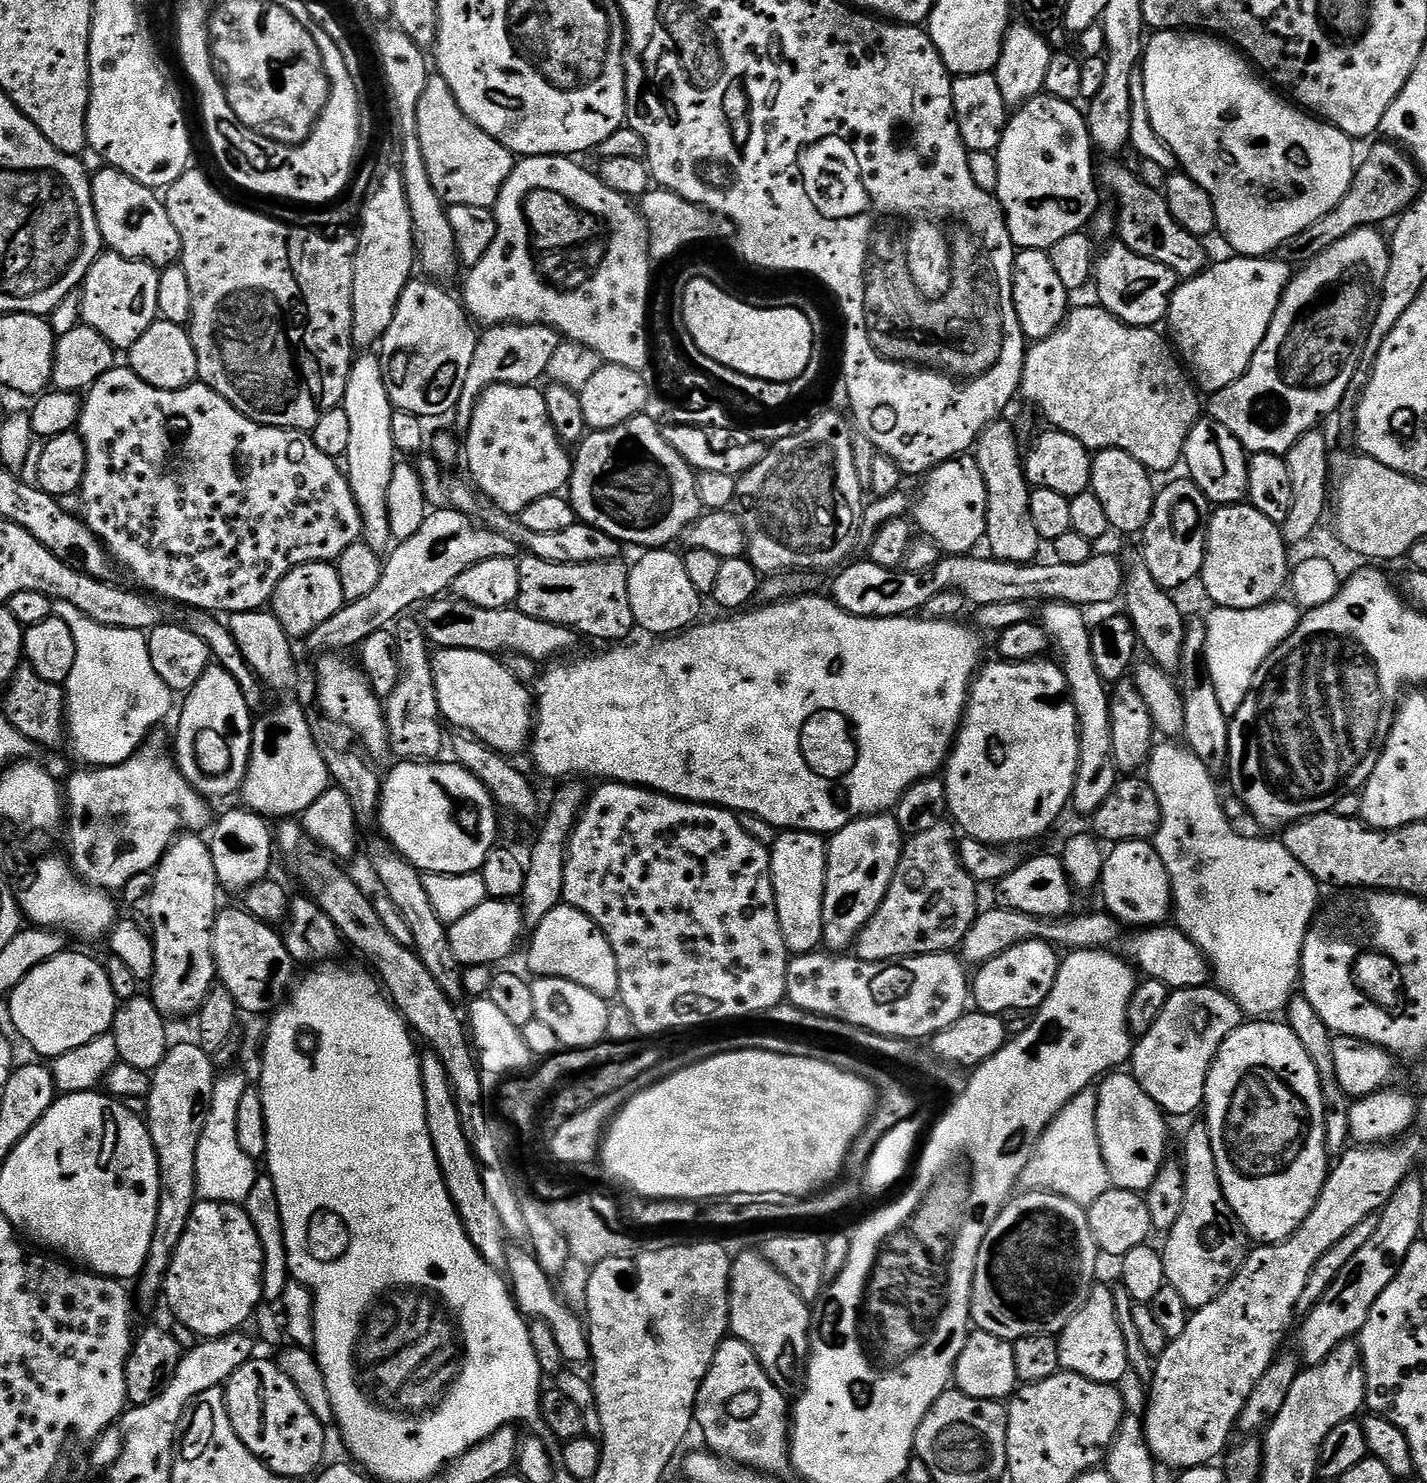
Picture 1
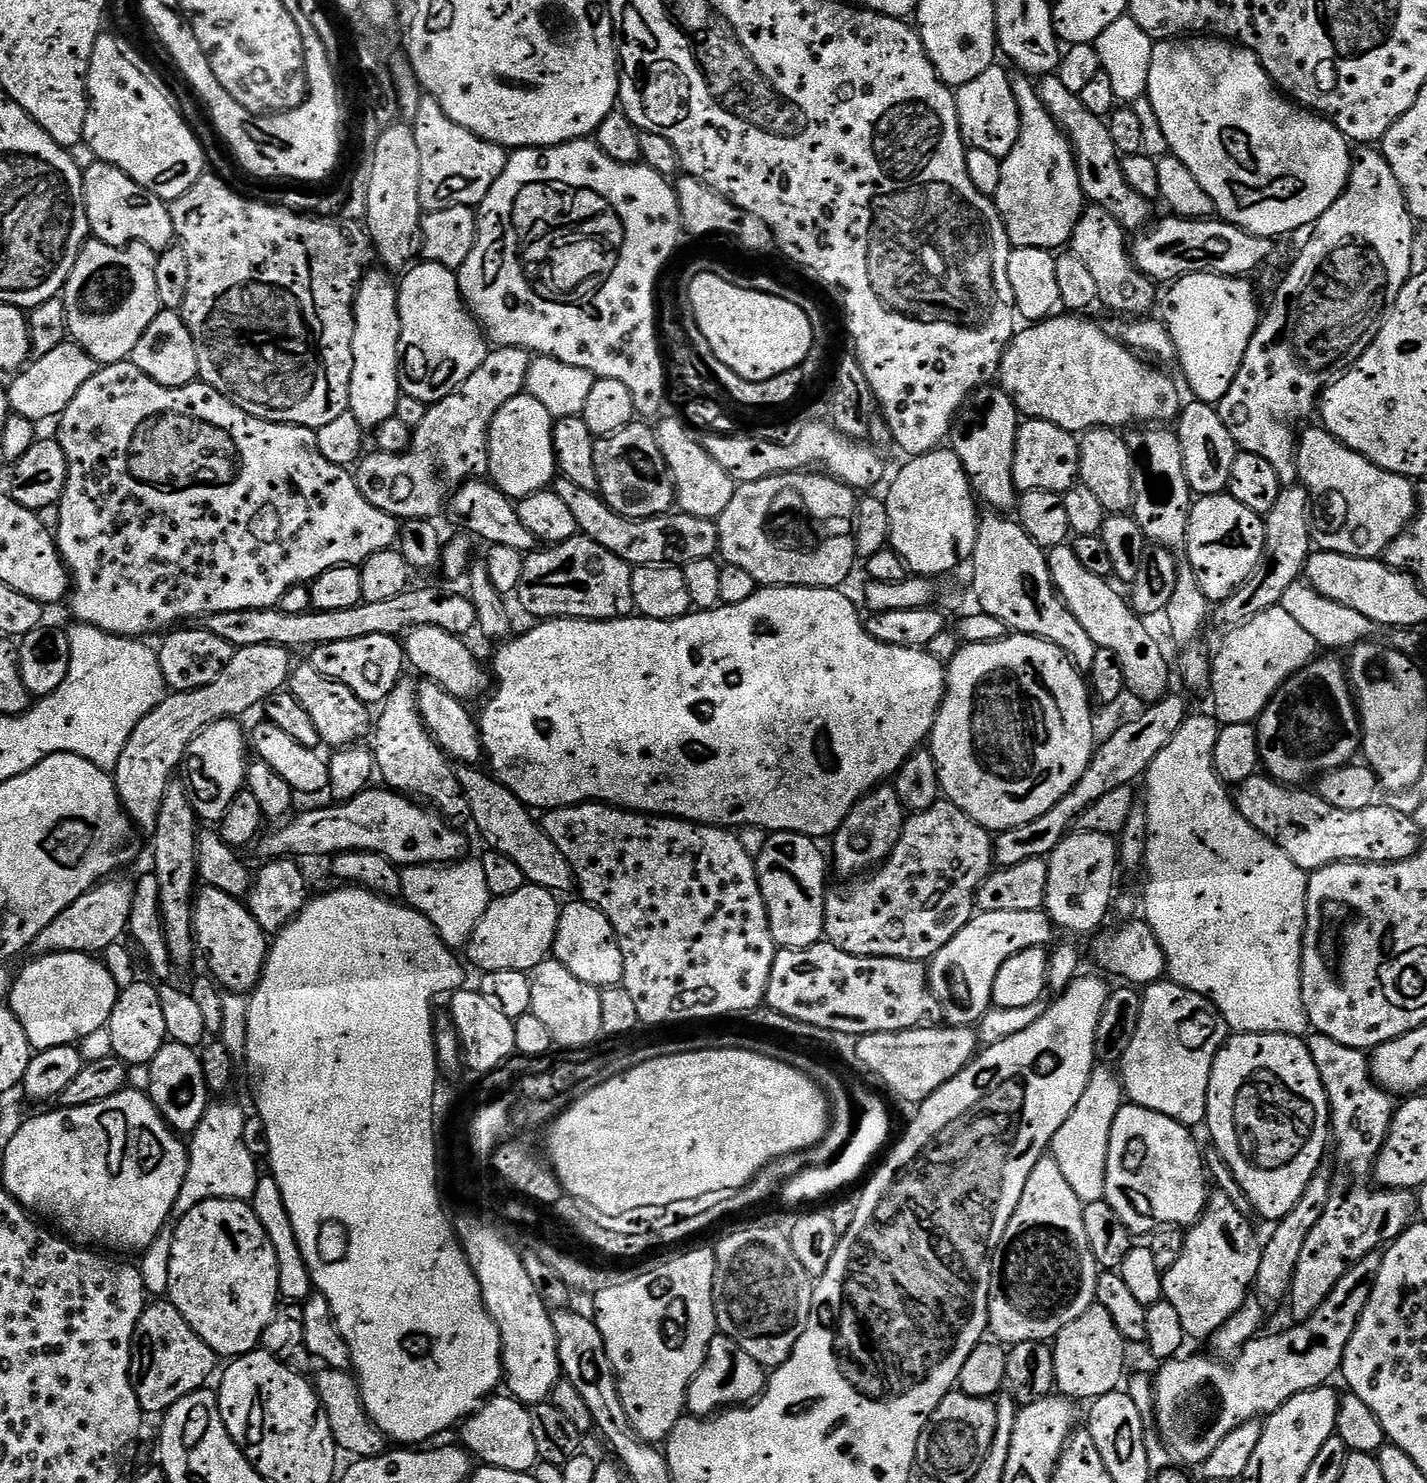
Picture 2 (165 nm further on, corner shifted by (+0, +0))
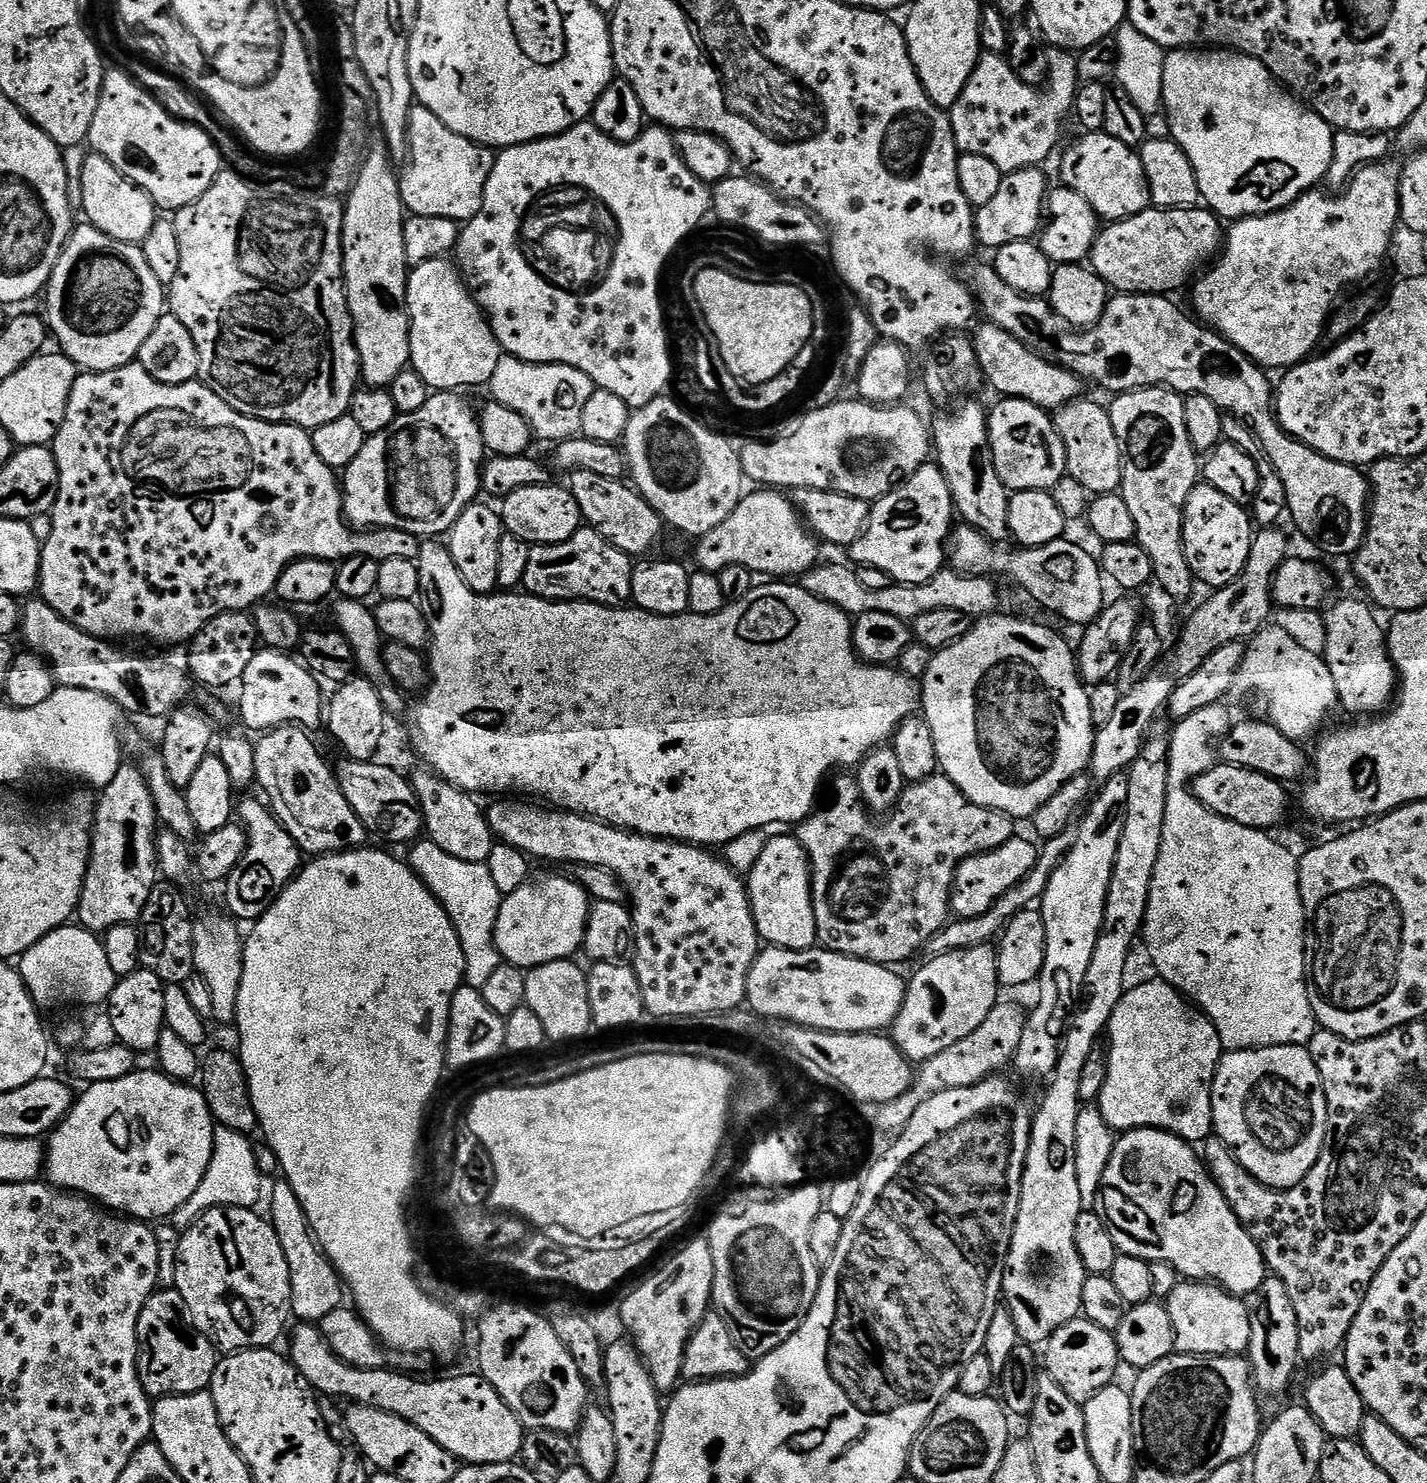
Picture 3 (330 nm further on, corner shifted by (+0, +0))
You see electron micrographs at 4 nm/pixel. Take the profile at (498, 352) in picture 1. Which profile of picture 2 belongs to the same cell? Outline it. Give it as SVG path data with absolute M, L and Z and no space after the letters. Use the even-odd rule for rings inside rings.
M493 347L488 356L470 374L470 378L461 388L442 398L437 404L429 407L426 418L422 418L422 426L411 429L410 443L405 452L381 452L372 450L355 465L354 475L356 484L362 494L378 510L395 516L397 521L432 520L440 511L445 511L450 497L461 484L467 480L488 476L488 431L496 411L510 398L521 395L528 383L528 371L533 357L525 348Z

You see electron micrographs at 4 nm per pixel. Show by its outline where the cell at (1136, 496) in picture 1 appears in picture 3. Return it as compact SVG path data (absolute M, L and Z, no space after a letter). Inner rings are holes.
M1081 398L1055 409L1054 419L1066 450L1067 475L1072 476L1074 482L1082 482L1090 494L1106 496L1119 493L1124 483L1124 455L1118 434L1114 434L1114 422L1110 422L1108 408Z

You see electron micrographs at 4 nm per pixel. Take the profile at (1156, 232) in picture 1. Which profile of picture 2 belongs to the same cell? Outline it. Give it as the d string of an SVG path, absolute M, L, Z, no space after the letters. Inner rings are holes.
M1058 74L1039 77L1036 93L1042 98L1046 110L1050 110L1061 132L1068 137L1087 203L1106 210L1106 214L1117 220L1125 233L1136 234L1147 229L1150 224L1150 201L1142 198L1142 194L1138 194L1138 190L1134 190L1130 182L1126 182L1124 166L1112 141L1112 129L1109 128L1107 119L1098 114L1090 114L1090 110L1082 106L1080 94L1066 90L1066 85L1062 83L1062 78Z

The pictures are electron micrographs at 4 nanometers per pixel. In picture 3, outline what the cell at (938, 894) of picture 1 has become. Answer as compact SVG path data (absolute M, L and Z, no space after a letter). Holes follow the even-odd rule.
M844 774L831 777L828 797L825 800L823 797L812 815L798 825L798 839L808 855L812 874L816 939L823 947L841 952L843 956L900 966L896 964L923 949L932 936L949 923L952 883L960 861L1010 842L1017 835L1017 821L1004 812L970 802L948 776L937 774L921 784L908 784L896 807L879 824L876 821L879 819L870 815L860 798L855 775L840 775Z

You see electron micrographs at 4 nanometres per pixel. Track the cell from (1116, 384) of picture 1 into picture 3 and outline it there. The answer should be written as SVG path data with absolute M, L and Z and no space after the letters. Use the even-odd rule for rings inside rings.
M984 322L980 329L975 329L974 343L976 357L980 368L984 372L985 381L999 395L1014 400L1025 400L1034 406L1045 410L1055 410L1069 404L1072 400L1081 399L1082 381L1073 372L1067 372L1059 363L1051 360L1043 360L1038 354L1034 354L1018 338L1006 334L997 324Z

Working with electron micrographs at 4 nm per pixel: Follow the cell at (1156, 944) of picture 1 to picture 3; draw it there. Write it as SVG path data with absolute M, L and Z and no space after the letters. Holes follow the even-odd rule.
M991 943L928 958L928 961L913 974L912 980L910 976L907 981L902 1010L890 1029L890 1039L895 1042L897 1050L909 1062L923 1062L942 1053L942 1050L949 1049L954 1043L961 1042L968 1034L973 1034L974 1030L985 1022L991 1008L997 1004L998 995L992 989L995 975L996 948Z

